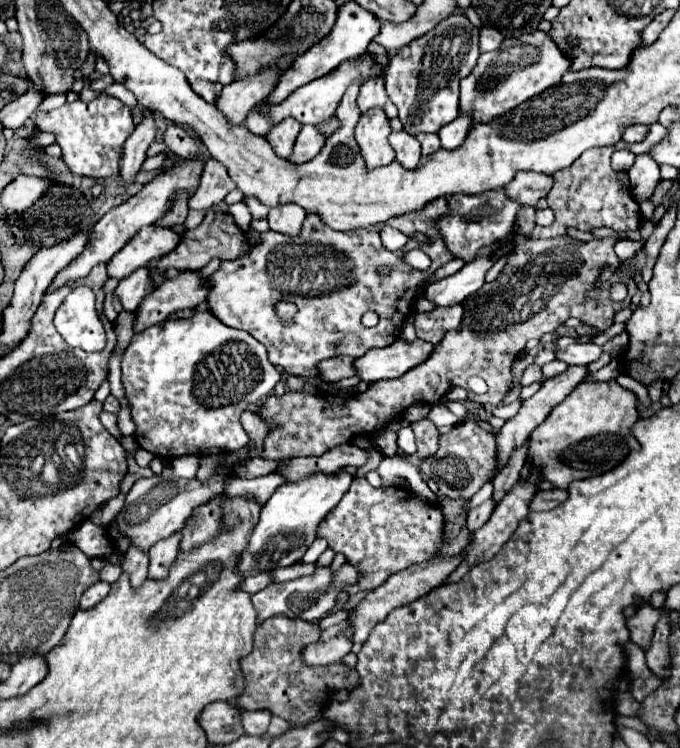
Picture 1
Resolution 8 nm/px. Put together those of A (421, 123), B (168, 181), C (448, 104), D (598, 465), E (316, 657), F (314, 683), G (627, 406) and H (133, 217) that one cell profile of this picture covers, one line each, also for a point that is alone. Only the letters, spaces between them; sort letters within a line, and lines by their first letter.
A C
B H
D G
E
F

